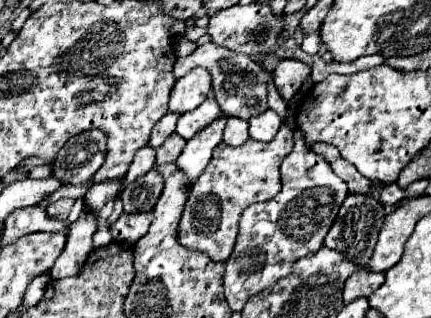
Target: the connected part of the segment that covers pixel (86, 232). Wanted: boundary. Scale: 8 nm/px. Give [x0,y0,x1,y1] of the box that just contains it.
[50,212,96,280]

